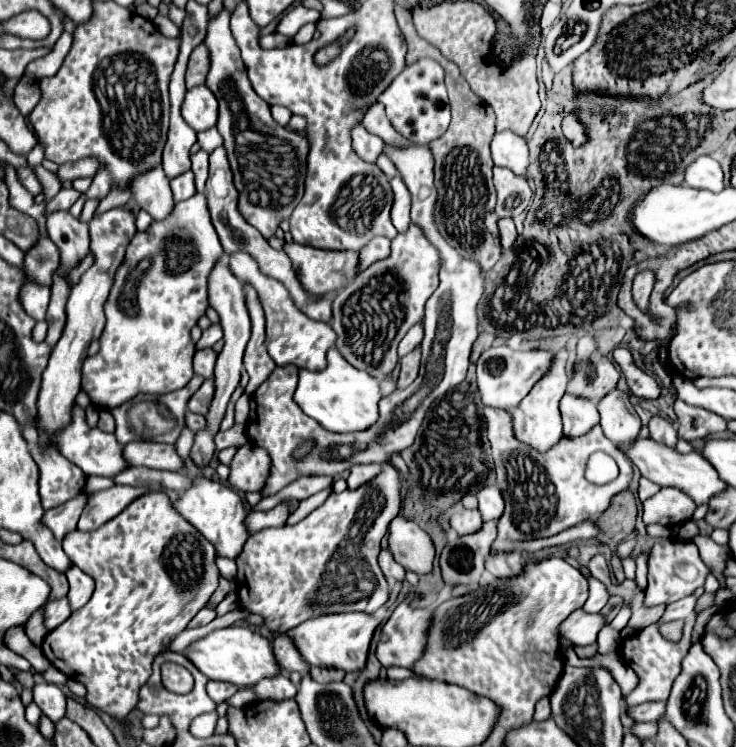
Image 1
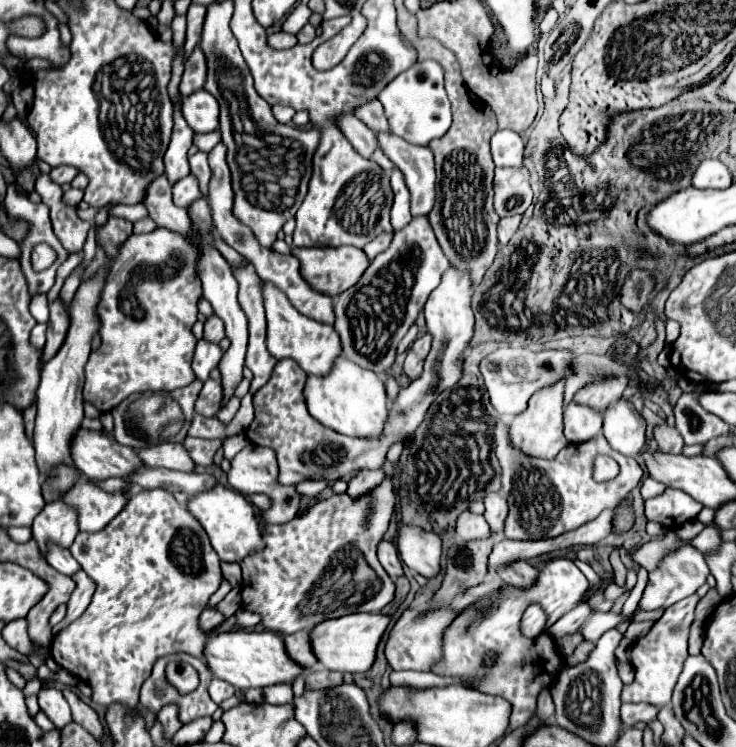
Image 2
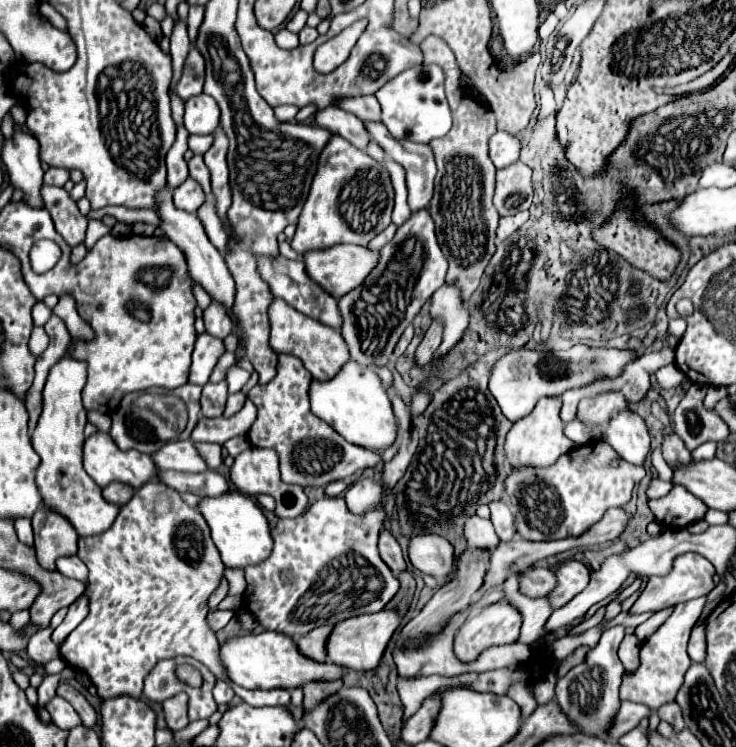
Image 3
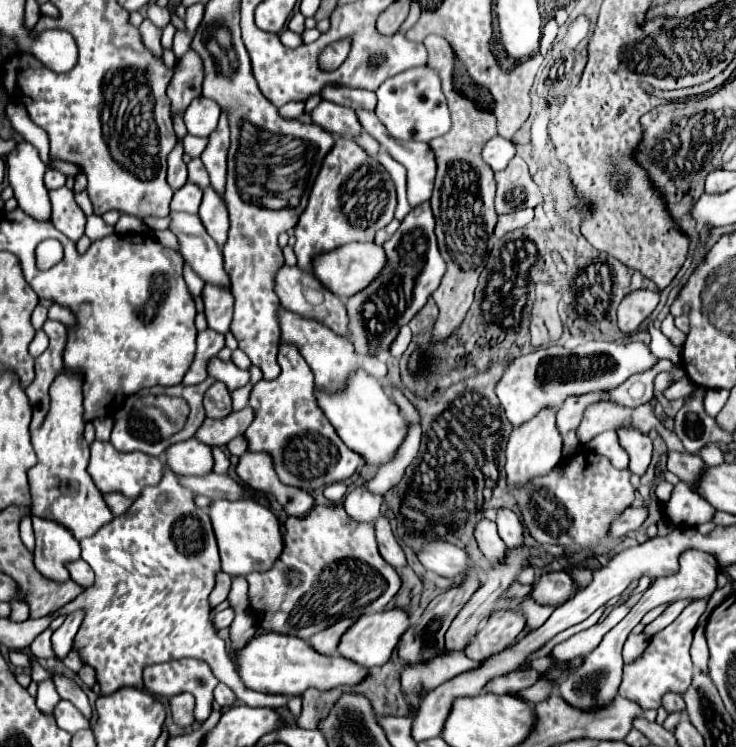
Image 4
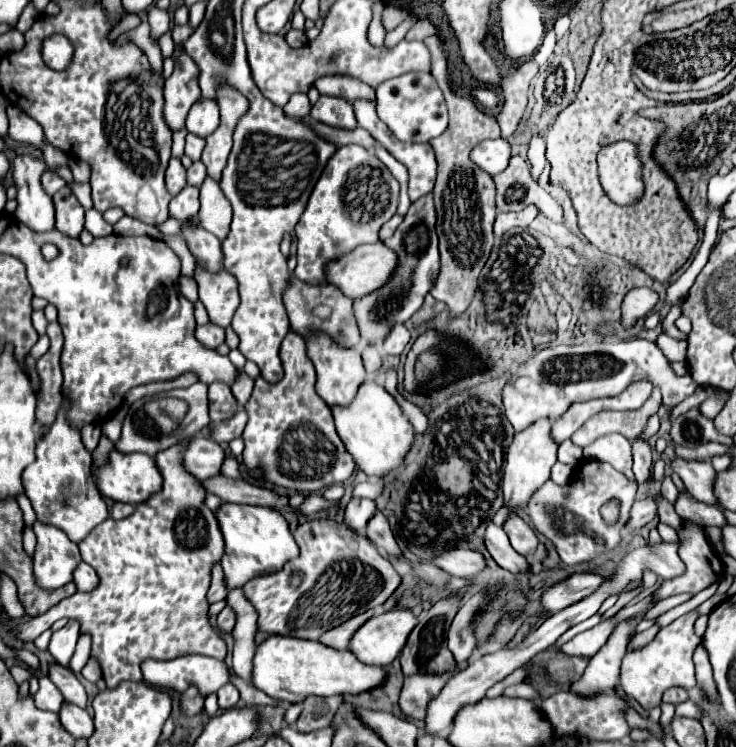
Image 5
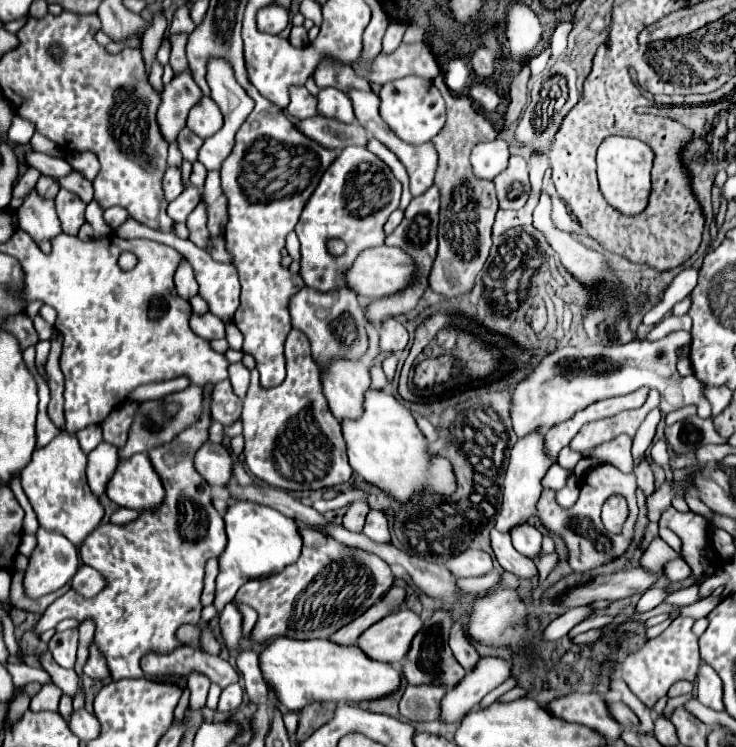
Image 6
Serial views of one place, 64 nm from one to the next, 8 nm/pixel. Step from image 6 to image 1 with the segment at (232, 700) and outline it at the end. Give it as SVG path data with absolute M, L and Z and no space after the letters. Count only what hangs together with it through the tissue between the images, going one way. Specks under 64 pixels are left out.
M210 680L210 682L206 684L206 690L208 690L208 696L210 696L216 704L220 704L220 702L228 700L230 696L234 696L234 694L238 692L238 686L230 684L230 682L214 682L214 680Z

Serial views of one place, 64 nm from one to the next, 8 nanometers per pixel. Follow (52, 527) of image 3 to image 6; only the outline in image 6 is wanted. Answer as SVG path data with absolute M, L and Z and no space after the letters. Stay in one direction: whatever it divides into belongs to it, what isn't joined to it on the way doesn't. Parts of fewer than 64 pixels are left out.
M38 528L36 538L38 546L30 556L24 578L24 588L30 598L62 588L78 570L78 548L68 538L44 528Z

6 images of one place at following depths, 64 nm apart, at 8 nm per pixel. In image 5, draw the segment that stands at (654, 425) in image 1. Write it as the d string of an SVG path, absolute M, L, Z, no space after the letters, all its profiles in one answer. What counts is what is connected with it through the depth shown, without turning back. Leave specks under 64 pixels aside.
M674 458L672 460L672 472L676 472L682 478L686 490L690 494L694 494L694 498L698 498L700 502L710 502L710 504L718 506L718 502L714 498L716 472L708 460L698 462L698 460Z

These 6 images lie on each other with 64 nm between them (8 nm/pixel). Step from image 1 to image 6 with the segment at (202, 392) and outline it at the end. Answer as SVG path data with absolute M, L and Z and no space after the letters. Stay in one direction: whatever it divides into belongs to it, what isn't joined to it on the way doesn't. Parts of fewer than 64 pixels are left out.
M230 380L218 382L210 392L210 416L222 426L234 424L242 414L242 400L232 392Z

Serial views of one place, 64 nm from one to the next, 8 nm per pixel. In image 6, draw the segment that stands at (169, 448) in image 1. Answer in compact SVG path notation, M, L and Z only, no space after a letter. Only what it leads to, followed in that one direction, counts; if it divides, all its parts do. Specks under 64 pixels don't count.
M206 442L194 454L194 468L210 486L226 486L232 478L230 452L222 444Z

